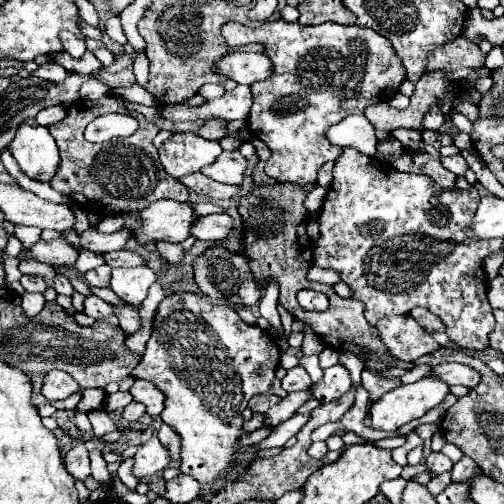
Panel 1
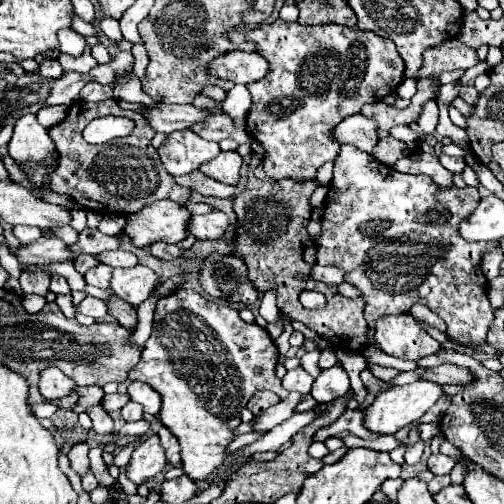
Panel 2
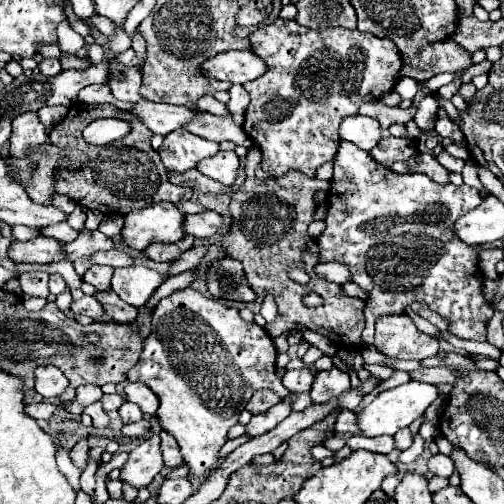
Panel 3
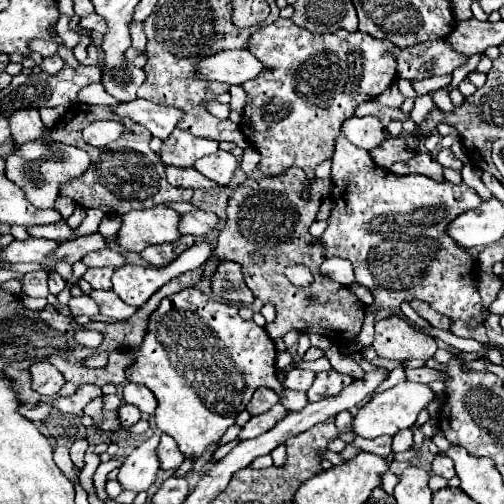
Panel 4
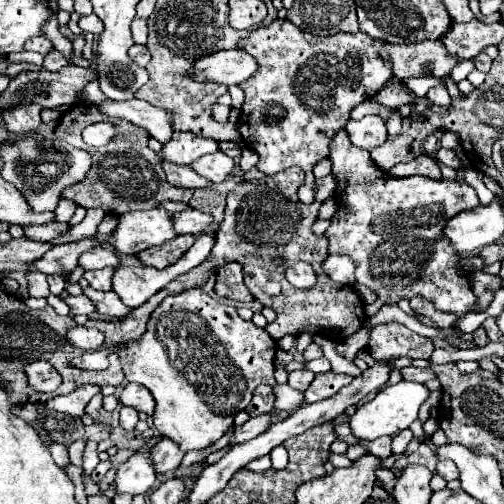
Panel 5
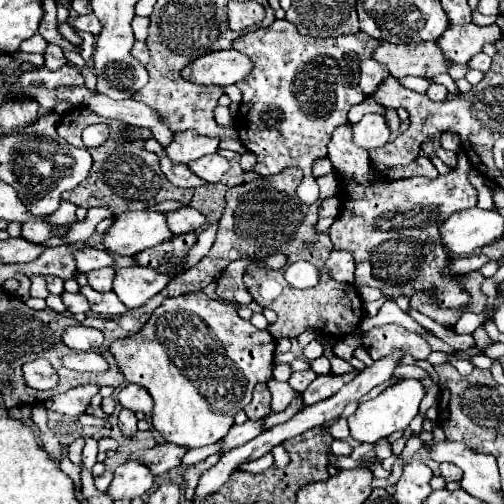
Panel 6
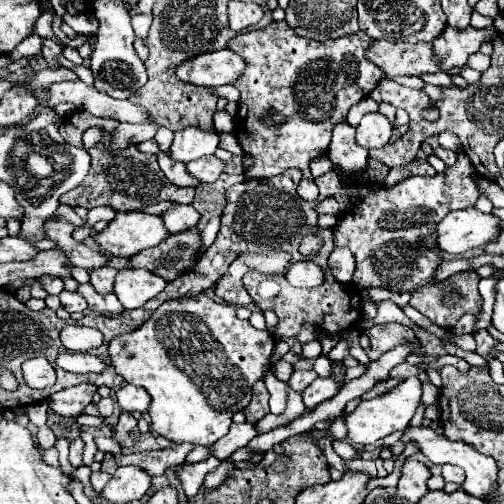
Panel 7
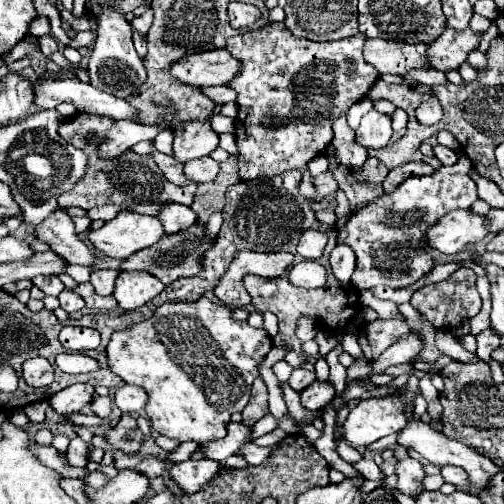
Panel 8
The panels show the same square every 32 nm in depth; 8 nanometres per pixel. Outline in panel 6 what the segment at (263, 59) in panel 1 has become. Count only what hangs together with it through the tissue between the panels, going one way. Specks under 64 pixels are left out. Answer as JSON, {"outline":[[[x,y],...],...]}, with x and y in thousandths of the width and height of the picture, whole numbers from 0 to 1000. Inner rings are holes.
{"outline":[[[437,99],[385,119],[385,131],[377,127],[373,135],[365,135],[365,151],[393,167],[452,171],[484,159],[500,143],[500,135],[504,127],[488,107],[468,99]]]}

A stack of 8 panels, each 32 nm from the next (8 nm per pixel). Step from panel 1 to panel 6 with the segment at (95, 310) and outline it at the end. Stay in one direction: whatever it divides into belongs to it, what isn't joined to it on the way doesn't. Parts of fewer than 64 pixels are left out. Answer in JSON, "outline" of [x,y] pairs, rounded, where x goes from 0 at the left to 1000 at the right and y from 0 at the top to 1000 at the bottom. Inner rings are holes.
{"outline":[[[127,579],[123,595],[127,595],[127,603],[131,603],[139,623],[183,623],[183,607],[163,583],[135,583],[135,579]]]}

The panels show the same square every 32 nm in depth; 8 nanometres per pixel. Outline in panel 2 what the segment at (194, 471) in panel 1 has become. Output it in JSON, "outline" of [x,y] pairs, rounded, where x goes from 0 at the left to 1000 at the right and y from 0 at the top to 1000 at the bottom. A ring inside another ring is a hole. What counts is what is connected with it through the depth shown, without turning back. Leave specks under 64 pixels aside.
{"outline":[[[349,575],[345,583],[329,587],[325,595],[317,595],[317,603],[310,607],[310,623],[306,623],[306,655],[302,655],[302,667],[294,671],[286,694],[282,694],[282,710],[278,718],[258,734],[254,750],[258,754],[282,754],[282,758],[294,758],[306,774],[317,778],[321,786],[321,813],[313,821],[317,837],[325,845],[333,845],[341,853],[345,865],[353,865],[357,873],[357,885],[361,885],[361,933],[369,944],[377,944],[381,952],[397,952],[397,956],[421,956],[425,952],[425,940],[433,940],[433,933],[448,921],[448,913],[456,909],[456,901],[448,897],[452,881],[464,873],[464,849],[476,845],[476,813],[488,810],[492,794],[512,778],[512,774],[538,774],[546,782],[573,782],[560,762],[556,762],[556,750],[548,750],[548,722],[552,722],[552,690],[544,683],[544,675],[536,671],[536,663],[516,651],[512,643],[488,643],[476,627],[472,627],[472,615],[460,611],[460,607],[448,607],[448,603],[433,603],[385,575]]]}

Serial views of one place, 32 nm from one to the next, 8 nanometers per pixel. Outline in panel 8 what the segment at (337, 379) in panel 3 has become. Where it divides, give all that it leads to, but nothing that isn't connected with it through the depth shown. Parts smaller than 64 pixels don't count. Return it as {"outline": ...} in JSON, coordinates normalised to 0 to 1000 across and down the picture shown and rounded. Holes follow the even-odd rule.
{"outline":[[[627,754],[599,778],[599,806],[611,813],[635,813],[663,786],[667,786],[667,774],[655,754],[643,754],[643,758]]]}

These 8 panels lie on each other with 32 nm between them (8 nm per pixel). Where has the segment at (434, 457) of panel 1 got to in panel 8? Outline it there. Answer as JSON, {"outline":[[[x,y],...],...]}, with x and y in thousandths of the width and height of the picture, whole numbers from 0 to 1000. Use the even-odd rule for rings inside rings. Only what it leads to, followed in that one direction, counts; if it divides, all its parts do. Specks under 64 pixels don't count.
{"outline":[[[877,925],[877,944],[885,956],[897,956],[909,972],[921,972],[925,968],[925,956],[929,956],[929,944],[917,929],[909,925]]]}

